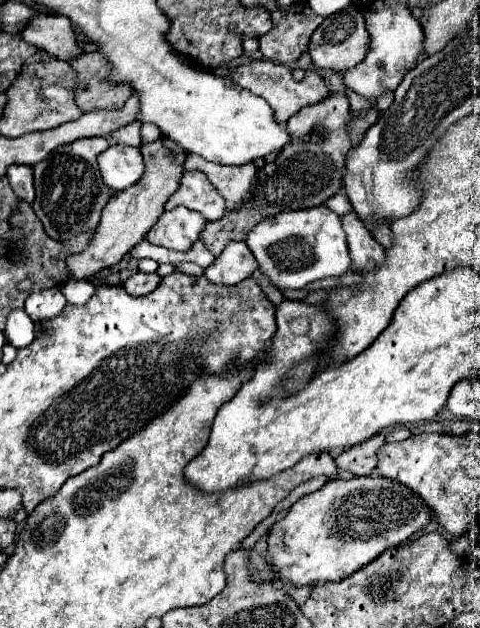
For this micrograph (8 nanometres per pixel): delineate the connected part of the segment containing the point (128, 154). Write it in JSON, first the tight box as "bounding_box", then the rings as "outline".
{"bounding_box":[98,145,144,191],"outline":[[[110,145],[98,155],[98,169],[104,183],[114,191],[124,191],[134,185],[144,173],[140,147]]]}

